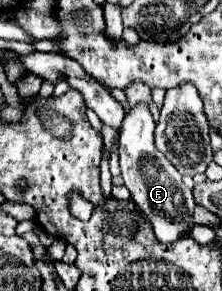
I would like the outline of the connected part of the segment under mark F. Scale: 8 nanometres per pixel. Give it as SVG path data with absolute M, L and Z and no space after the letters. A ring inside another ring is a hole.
M145 103L133 107L119 129L119 163L125 187L131 191L131 199L151 223L159 243L175 243L193 227L195 201L191 189L181 181L181 173L167 161L167 157L153 143L155 121Z

